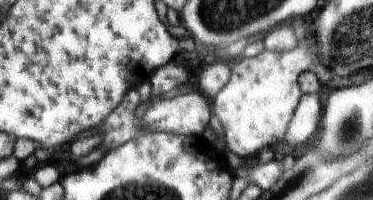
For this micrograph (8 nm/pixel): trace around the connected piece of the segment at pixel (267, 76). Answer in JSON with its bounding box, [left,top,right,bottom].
[213,20,324,156]

